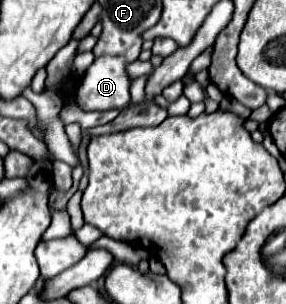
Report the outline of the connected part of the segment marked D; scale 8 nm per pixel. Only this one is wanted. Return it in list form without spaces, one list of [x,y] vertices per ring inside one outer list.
[[[106,55],[95,58],[77,87],[77,105],[85,111],[125,108],[131,102],[129,88],[132,82],[127,75],[127,65],[128,61],[122,57]]]

